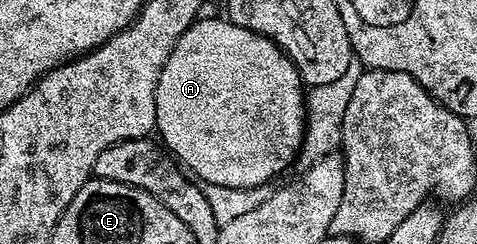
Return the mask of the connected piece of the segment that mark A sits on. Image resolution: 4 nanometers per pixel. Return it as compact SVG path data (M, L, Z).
M198 18L194 20L193 25L179 38L179 42L175 42L175 50L171 50L171 58L167 58L167 62L162 66L157 83L157 93L155 94L156 131L161 132L160 139L163 141L164 147L198 181L218 183L221 186L229 187L259 188L268 185L270 183L268 180L275 179L302 151L307 127L307 92L303 87L301 73L297 71L296 64L276 40L269 39L262 32L252 32L243 26L235 26L227 18L220 19Z

